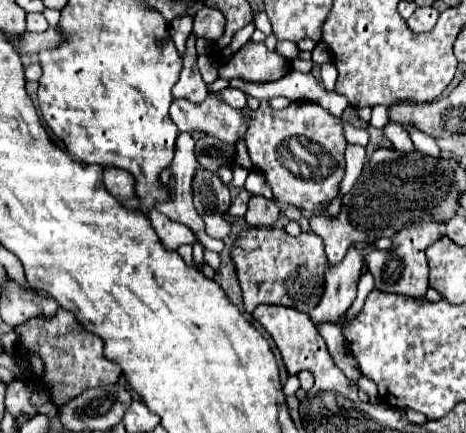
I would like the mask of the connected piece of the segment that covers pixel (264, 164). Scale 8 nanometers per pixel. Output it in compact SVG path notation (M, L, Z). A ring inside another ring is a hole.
M261 102L259 110L249 110L245 108L243 114L251 114L251 126L247 128L245 142L249 156L259 172L265 174L271 190L273 190L273 200L279 204L293 204L301 210L309 212L325 212L325 206L337 196L339 182L343 178L345 170L345 146L347 140L343 136L341 122L335 122L327 110L321 106L315 106L313 102L293 102L283 110L273 110L267 106L267 102ZM291 138L299 140L309 140L313 144L319 144L331 158L335 166L319 166L317 158L311 152L303 152L303 156L283 156L283 144L289 142Z

